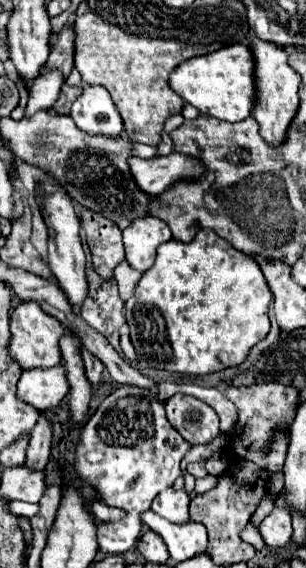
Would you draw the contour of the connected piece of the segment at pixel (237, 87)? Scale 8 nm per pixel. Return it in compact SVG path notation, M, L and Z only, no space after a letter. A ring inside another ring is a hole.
M231 45L209 55L193 57L183 61L169 77L169 85L177 91L187 103L195 105L201 113L223 121L243 121L251 115L257 99L255 85L255 59L247 45Z

